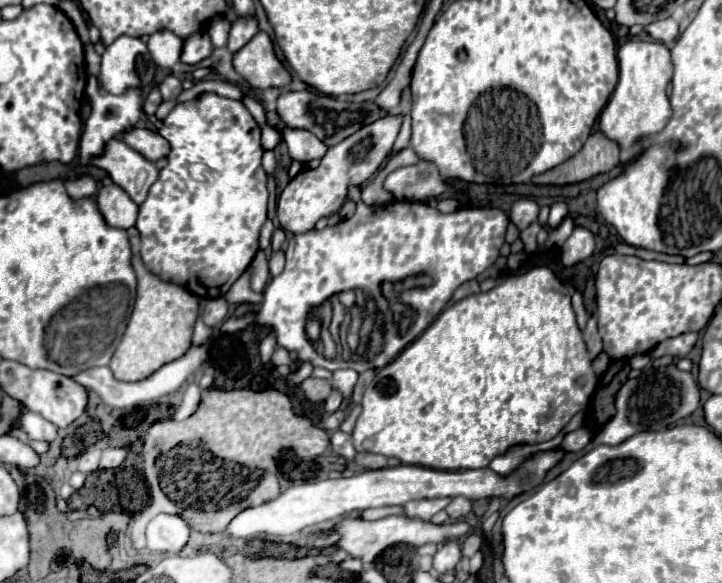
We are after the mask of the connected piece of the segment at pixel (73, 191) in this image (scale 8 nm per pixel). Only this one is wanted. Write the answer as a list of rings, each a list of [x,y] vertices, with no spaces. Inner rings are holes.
[[[85,174],[73,180],[65,180],[65,188],[71,198],[83,198],[83,196],[93,196],[97,192],[97,182],[93,180],[93,176]]]

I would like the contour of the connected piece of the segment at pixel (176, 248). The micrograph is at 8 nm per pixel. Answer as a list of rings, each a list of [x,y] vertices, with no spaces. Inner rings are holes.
[[[205,92],[189,102],[181,102],[163,120],[159,134],[170,143],[167,166],[159,172],[159,180],[149,190],[147,200],[139,208],[137,230],[141,234],[141,260],[163,280],[181,284],[201,298],[225,296],[231,284],[251,264],[259,250],[259,230],[267,220],[267,174],[261,166],[261,126],[249,114],[241,100],[229,100],[213,92]],[[203,164],[203,180],[195,180],[189,166]]]

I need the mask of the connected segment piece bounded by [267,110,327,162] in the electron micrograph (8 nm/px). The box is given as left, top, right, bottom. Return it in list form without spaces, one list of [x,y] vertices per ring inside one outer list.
[[[267,110],[267,124],[283,136],[293,160],[299,160],[299,162],[309,162],[313,158],[319,160],[327,152],[327,146],[321,144],[321,140],[317,140],[309,130],[287,128],[275,110]]]

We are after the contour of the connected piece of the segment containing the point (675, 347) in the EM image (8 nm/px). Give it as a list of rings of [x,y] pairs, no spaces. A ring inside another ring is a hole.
[[[685,332],[685,334],[681,334],[681,336],[667,338],[667,340],[659,342],[659,344],[649,352],[649,356],[661,358],[661,356],[665,356],[665,354],[671,354],[671,356],[681,356],[681,358],[683,358],[683,356],[693,348],[695,340],[697,340],[697,332]]]

